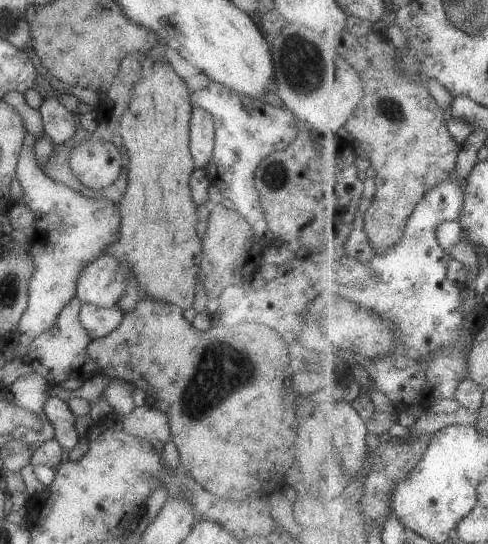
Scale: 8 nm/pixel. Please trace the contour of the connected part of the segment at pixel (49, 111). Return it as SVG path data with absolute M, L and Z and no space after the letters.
M55 91L43 96L42 103L37 110L42 119L42 131L54 143L54 146L72 137L76 130L73 120L74 113L67 111L60 104Z

